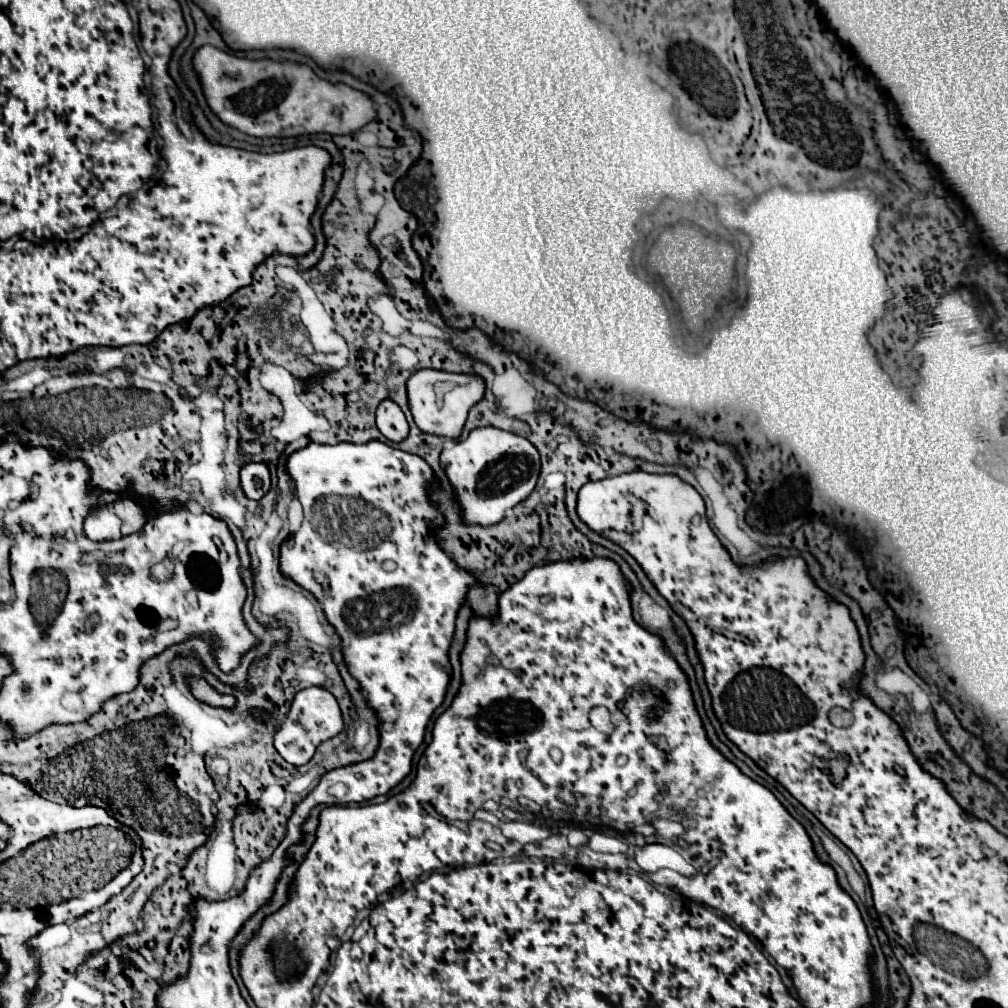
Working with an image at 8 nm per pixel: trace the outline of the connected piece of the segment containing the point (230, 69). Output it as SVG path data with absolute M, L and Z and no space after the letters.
M201 46L195 56L193 56L193 70L199 76L205 100L213 114L225 122L227 126L249 134L257 138L289 138L289 136L299 136L299 134L351 134L369 124L375 118L375 106L373 100L359 92L353 90L347 84L331 84L327 80L321 80L313 74L313 70L305 64L295 64L295 62L273 62L273 60L247 60L247 58L237 58L231 56L215 46Z

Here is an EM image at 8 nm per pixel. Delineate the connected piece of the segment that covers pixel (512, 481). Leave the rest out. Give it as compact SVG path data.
M493 426L487 428L477 428L471 430L467 440L459 440L455 444L451 444L451 448L445 448L441 452L441 468L445 470L453 492L455 492L455 500L461 508L461 520L467 526L491 526L497 524L505 518L505 512L515 508L519 502L523 502L535 488L537 484L537 476L541 470L541 462L539 462L539 452L537 448L523 436L517 436L513 432L505 432Z

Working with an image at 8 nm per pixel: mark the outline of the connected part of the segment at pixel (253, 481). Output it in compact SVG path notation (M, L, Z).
M245 464L239 472L241 490L249 500L261 500L269 490L269 470L265 464Z

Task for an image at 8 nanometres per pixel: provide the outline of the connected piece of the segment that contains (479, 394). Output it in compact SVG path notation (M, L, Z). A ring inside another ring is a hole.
M417 370L407 380L407 398L415 424L425 434L435 434L445 438L459 438L469 408L483 398L483 392L485 392L485 382L479 376L467 376L467 374Z

